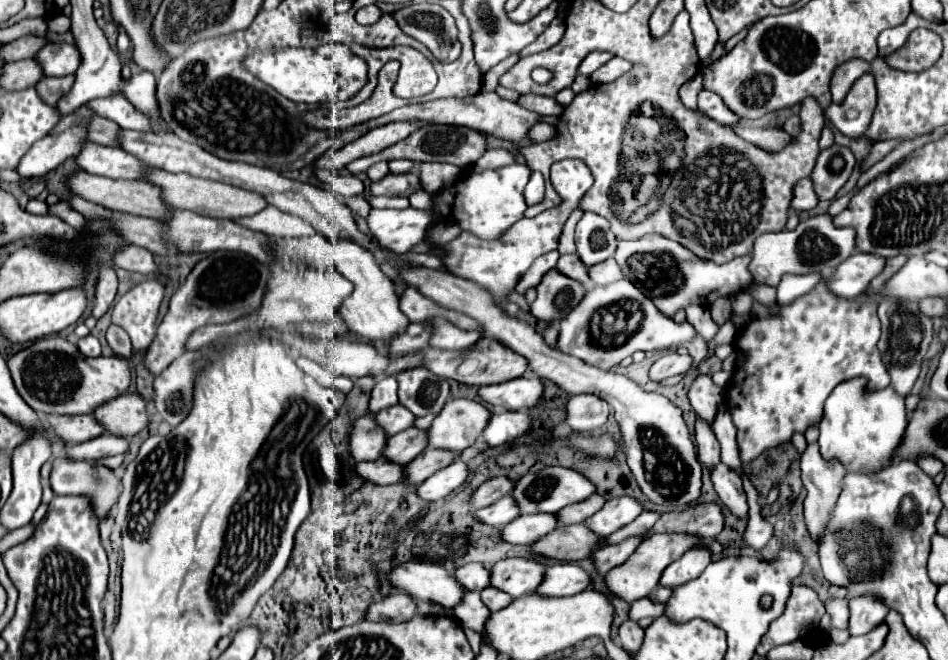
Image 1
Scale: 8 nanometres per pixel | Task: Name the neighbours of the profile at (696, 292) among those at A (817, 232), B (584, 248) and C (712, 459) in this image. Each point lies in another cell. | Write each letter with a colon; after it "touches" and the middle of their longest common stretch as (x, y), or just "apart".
A: touches (749, 270)
B: touches (615, 248)
C: apart

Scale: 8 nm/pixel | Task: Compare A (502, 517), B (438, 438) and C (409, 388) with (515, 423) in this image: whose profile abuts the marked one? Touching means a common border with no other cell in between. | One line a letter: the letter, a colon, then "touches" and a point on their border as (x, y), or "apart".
A: apart
B: touches (486, 423)
C: apart

